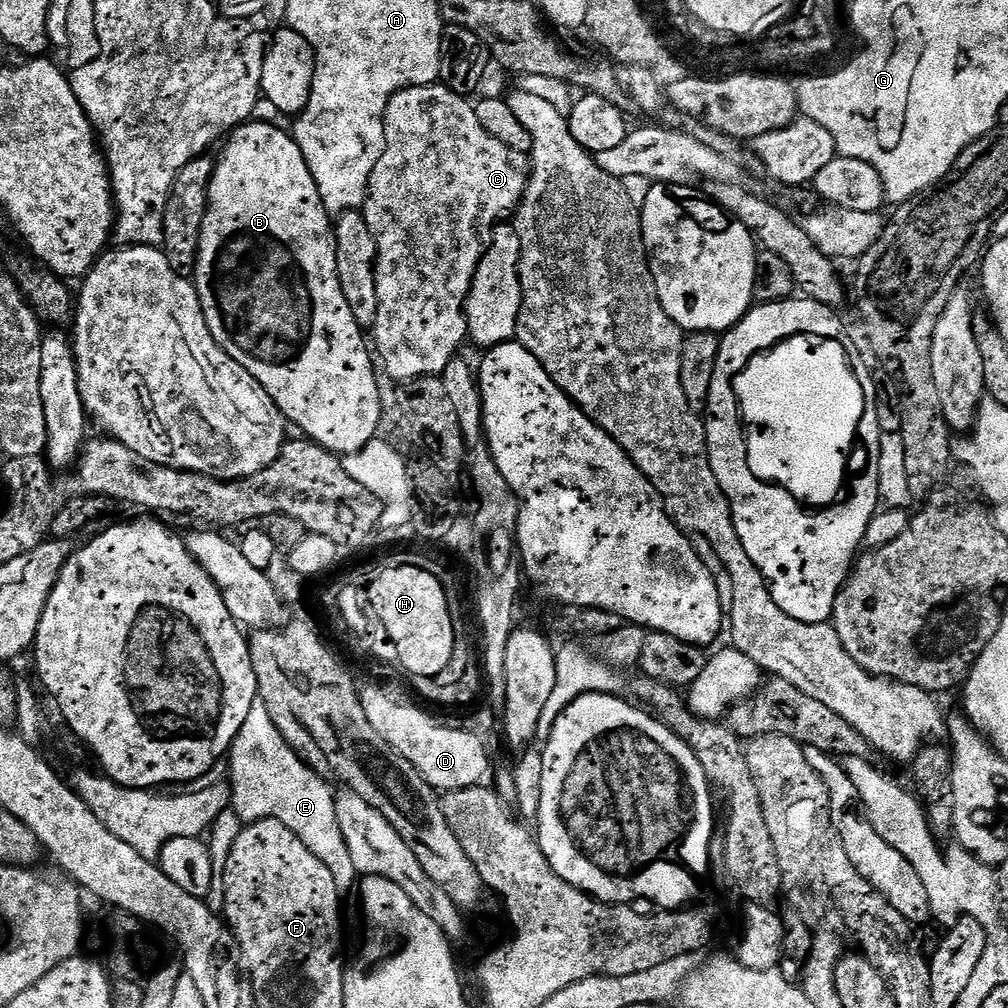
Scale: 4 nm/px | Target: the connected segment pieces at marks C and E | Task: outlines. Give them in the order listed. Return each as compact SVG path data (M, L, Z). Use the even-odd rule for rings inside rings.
M440 82L395 92L386 106L384 133L386 146L382 150L382 158L378 158L378 166L374 166L374 172L370 174L368 196L364 199L362 209L366 226L370 226L370 234L374 234L376 243L376 321L372 323L370 329L370 340L382 368L384 363L385 370L394 379L407 382L417 380L420 376L435 376L443 373L444 368L459 353L456 351L459 350L460 343L465 343L469 339L464 307L475 268L483 258L486 241L492 230L505 219L504 215L507 212L508 215L515 213L516 207L520 205L528 185L530 160L525 153L515 152L513 148L506 146L506 142L498 142L498 138L486 134L486 130L482 130L482 122L478 122L473 101L452 92L450 87Z
M257 699L242 722L242 730L234 738L230 749L230 783L232 808L244 819L277 820L282 822L334 874L334 882L342 894L355 889L358 875L335 813L336 792L325 777L319 776L307 760L303 760L282 738L270 710Z

